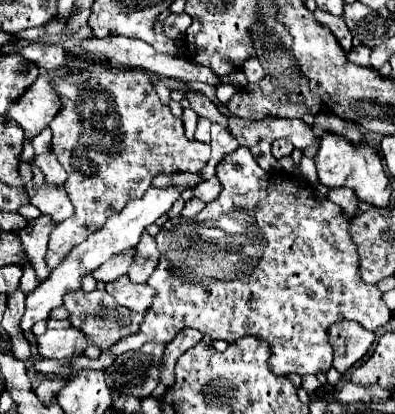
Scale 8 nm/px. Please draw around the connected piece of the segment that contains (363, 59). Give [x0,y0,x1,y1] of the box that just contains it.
[347,45,371,67]

